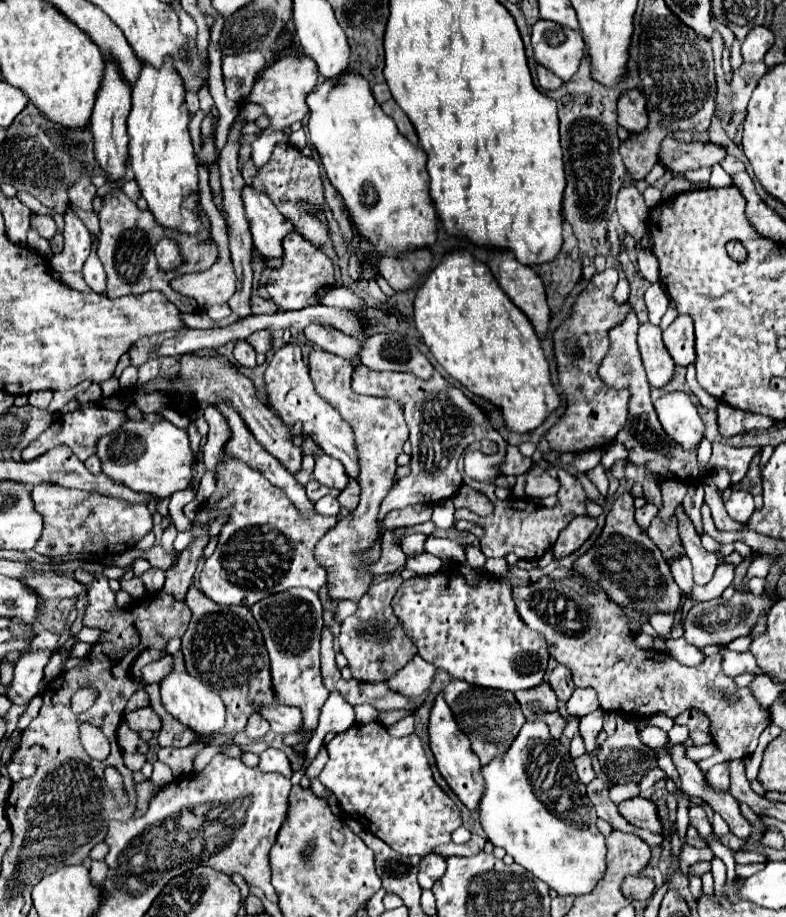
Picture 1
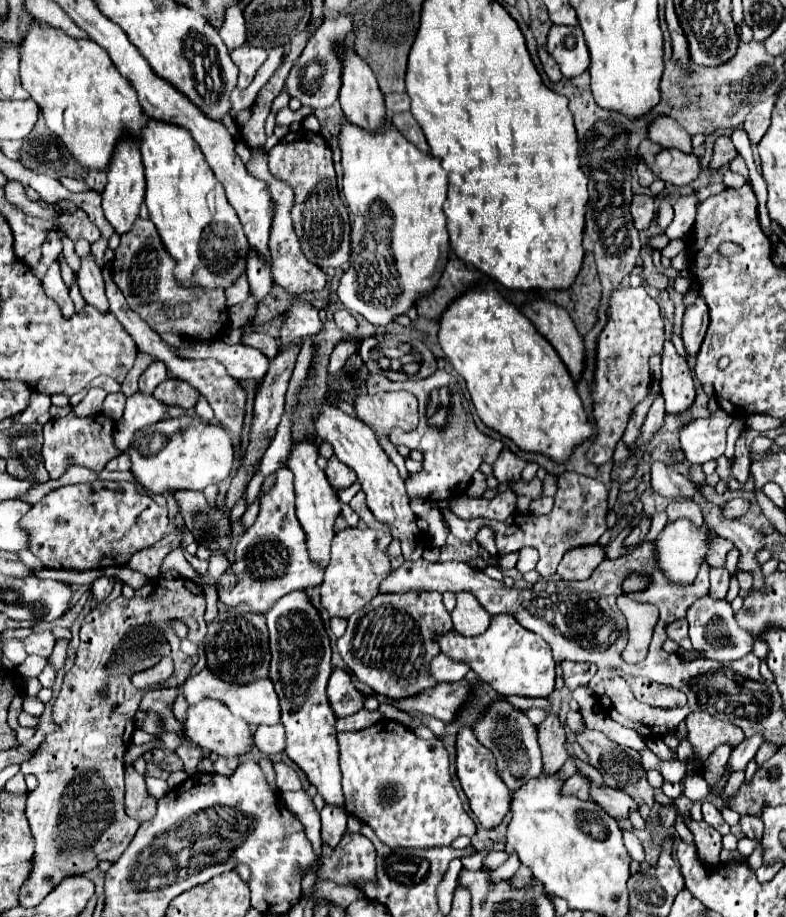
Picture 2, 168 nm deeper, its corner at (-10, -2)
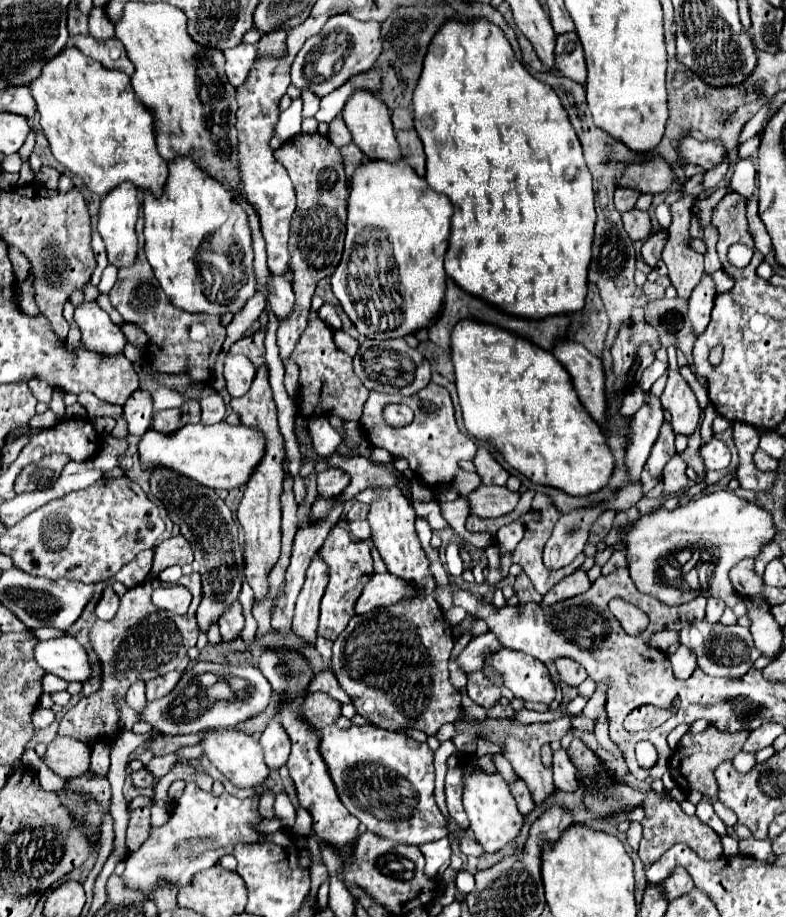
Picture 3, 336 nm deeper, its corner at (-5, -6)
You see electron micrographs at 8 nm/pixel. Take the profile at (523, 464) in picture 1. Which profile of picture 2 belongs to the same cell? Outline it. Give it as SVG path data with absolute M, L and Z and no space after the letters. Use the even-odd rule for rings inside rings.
M504 449L498 459L494 461L494 477L500 481L500 483L506 483L506 481L516 481L520 479L520 473L522 469L526 467L526 461L522 461L518 455L514 455L510 449Z

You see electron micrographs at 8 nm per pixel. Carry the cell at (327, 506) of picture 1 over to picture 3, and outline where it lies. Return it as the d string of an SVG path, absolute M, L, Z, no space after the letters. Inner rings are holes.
M347 521L347 525L349 525L351 533L355 535L355 539L359 539L359 541L371 539L371 535L369 535L369 523L367 521Z

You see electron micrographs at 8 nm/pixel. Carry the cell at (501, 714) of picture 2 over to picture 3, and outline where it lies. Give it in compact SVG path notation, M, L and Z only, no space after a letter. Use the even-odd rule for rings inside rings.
M515 777L515 781L513 781L513 783L509 783L509 787L511 787L511 793L513 793L515 801L517 801L519 811L521 811L523 815L527 815L527 813L535 807L535 803L533 803L533 799L531 799L531 793L529 793L527 785L523 783L523 779Z

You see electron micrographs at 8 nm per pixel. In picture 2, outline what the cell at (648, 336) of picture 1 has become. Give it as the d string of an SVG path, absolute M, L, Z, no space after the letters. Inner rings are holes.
M672 341L664 343L660 387L662 387L662 397L666 401L666 413L680 415L692 407L696 397L692 371L686 359L676 353Z

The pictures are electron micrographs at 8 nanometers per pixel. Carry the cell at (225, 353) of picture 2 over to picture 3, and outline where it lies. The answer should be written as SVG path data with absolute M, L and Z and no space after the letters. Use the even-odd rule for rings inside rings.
M227 355L225 359L225 381L227 391L231 397L241 397L249 391L253 379L255 379L255 365L249 363L245 355Z

